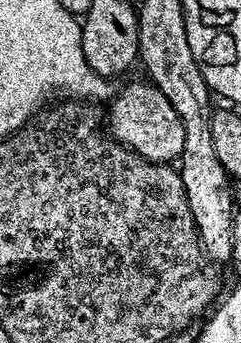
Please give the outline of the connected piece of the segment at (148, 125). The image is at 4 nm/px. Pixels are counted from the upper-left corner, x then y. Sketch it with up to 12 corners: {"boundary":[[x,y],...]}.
{"boundary":[[145,80],[109,102],[109,136],[149,161],[177,162],[184,123]]}

